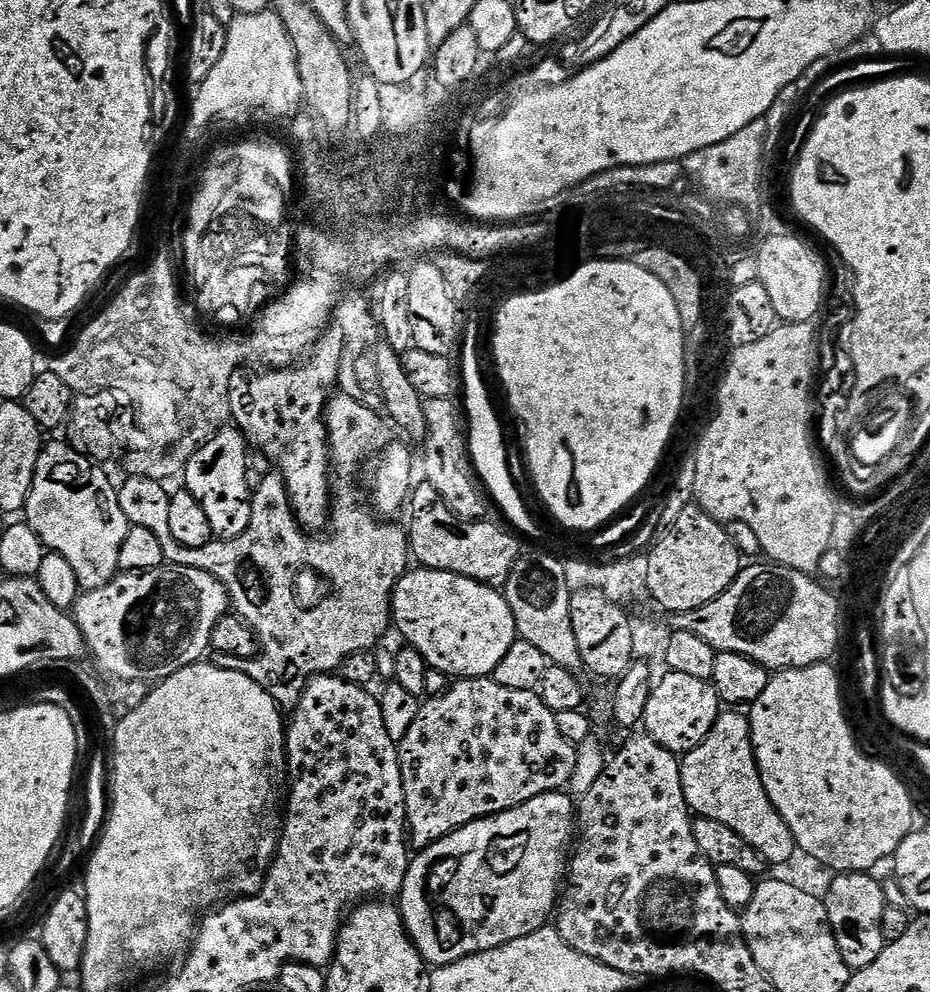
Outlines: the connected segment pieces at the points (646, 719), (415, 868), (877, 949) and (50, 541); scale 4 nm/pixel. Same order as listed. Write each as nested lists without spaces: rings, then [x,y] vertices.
[[[665,671],[663,675],[664,677],[661,680],[659,677],[655,681],[650,694],[650,702],[646,702],[646,714],[642,717],[643,731],[647,735],[653,736],[656,739],[656,743],[663,746],[666,750],[683,754],[694,750],[704,741],[706,734],[710,734],[714,722],[722,711],[722,701],[709,681],[702,678],[694,678],[691,674],[678,674],[670,671]]]
[[[561,790],[538,794],[530,802],[522,802],[496,816],[483,816],[429,848],[419,849],[411,857],[398,907],[425,965],[453,964],[467,956],[506,946],[506,942],[526,938],[526,934],[545,927],[558,908],[558,889],[573,840],[574,800],[567,791]]]
[[[845,872],[843,874],[833,875],[831,877],[833,879],[832,885],[829,886],[828,893],[823,893],[822,896],[822,899],[824,901],[824,909],[828,915],[828,924],[832,928],[832,933],[834,934],[834,942],[838,942],[838,950],[842,954],[842,958],[850,970],[870,966],[870,962],[874,962],[874,958],[878,958],[878,954],[881,952],[881,950],[884,949],[884,945],[886,943],[884,935],[882,934],[882,914],[884,913],[886,907],[884,903],[884,886],[879,879],[876,881],[874,877],[875,875],[866,872]]]
[[[45,443],[43,447],[41,447],[40,457],[36,463],[34,478],[32,479],[30,490],[28,491],[28,501],[24,503],[24,507],[22,509],[23,515],[28,515],[28,517],[26,517],[28,527],[34,530],[34,534],[38,534],[40,536],[40,540],[43,542],[44,547],[48,552],[56,552],[62,558],[66,558],[66,562],[70,562],[70,567],[74,570],[74,574],[77,575],[81,589],[84,590],[101,588],[102,586],[106,586],[110,583],[110,581],[116,579],[118,575],[118,550],[122,550],[122,542],[126,540],[126,534],[130,527],[126,514],[122,514],[122,506],[118,506],[117,485],[115,483],[112,485],[111,482],[108,481],[107,474],[104,473],[96,464],[99,463],[93,462],[89,457],[85,456],[83,452],[76,451],[75,448],[69,446],[67,443]]]

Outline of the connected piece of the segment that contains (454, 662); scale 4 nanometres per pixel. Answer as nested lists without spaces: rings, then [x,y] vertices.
[[[417,567],[404,573],[392,591],[392,619],[394,628],[405,636],[425,660],[428,668],[437,668],[448,678],[488,678],[506,658],[506,650],[518,639],[514,626],[514,614],[506,602],[503,591],[479,584],[476,580],[462,578],[458,574],[439,572],[433,568]]]

